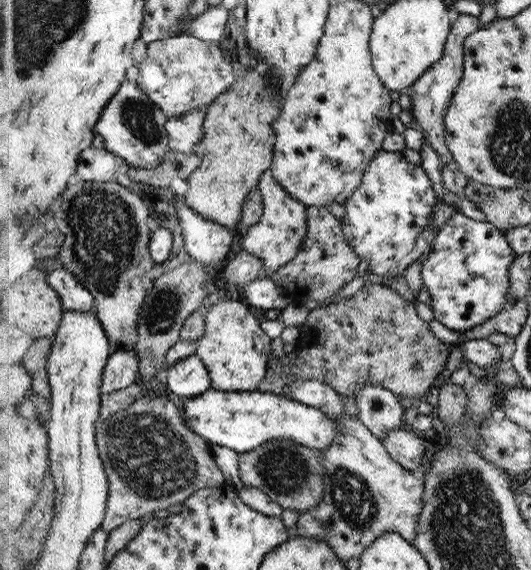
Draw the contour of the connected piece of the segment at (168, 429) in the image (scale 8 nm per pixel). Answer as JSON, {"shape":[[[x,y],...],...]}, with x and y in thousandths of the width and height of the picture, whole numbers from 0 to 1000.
{"shape":[[[315,696],[258,700],[243,716],[198,737],[185,754],[190,798],[209,847],[202,909],[192,928],[209,939],[254,911],[267,911],[303,893],[316,895],[324,886],[348,884],[362,868],[384,856],[427,853],[426,832],[412,812],[403,809],[390,770],[354,747],[343,718]]]}

